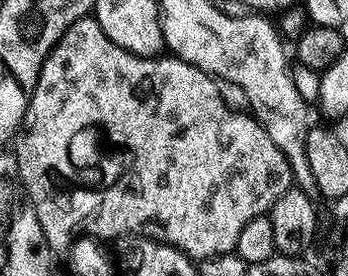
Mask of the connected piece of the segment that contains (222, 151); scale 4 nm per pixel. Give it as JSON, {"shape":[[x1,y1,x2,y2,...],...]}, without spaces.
{"shape":[[96,16,81,17,57,41,57,46,45,57,41,65,41,74,33,88,25,118,17,130,17,173,25,184,25,193,29,196,31,211,39,219,39,227,43,227,43,235,53,249,54,254,61,255,68,250,78,235,92,235,102,239,121,237,124,233,134,233,137,239,162,241,165,245,175,247,190,259,208,259,232,254,239,243,239,235,243,227,251,223,251,219,268,214,269,208,294,184,291,167,271,143,271,135,248,112,240,113,225,102,221,94,222,86,214,78,208,77,199,67,181,61,172,55,160,57,140,57,128,53,123,47,111,43,99,27]]}

